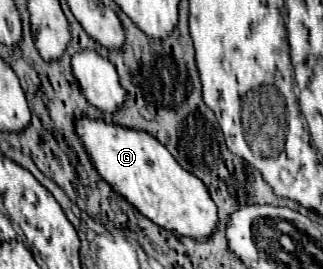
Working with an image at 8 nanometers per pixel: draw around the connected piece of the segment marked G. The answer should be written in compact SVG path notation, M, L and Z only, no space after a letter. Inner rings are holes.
M80 119L76 123L76 133L102 179L110 183L118 195L128 199L142 215L164 229L196 241L208 241L216 233L218 207L212 203L206 185L190 171L184 171L184 167L176 163L172 153L158 139L144 131L90 119Z

